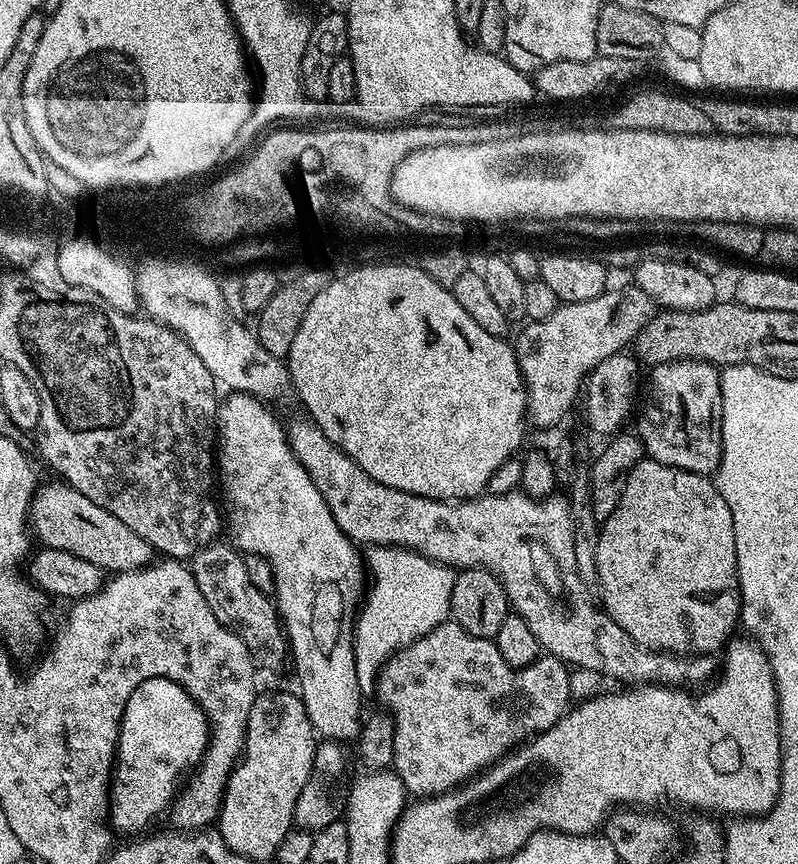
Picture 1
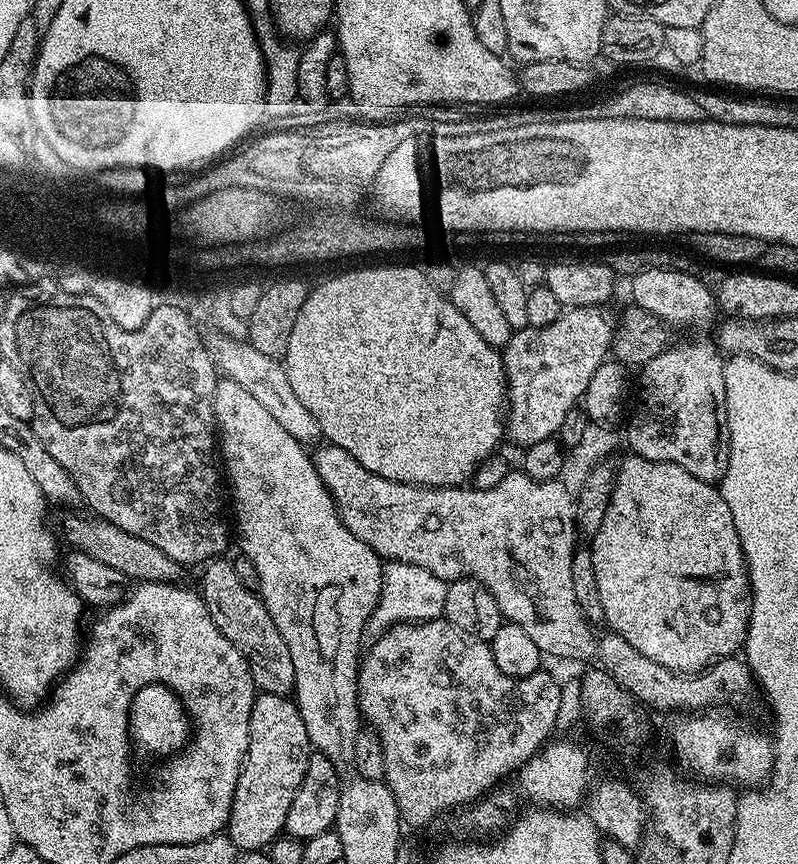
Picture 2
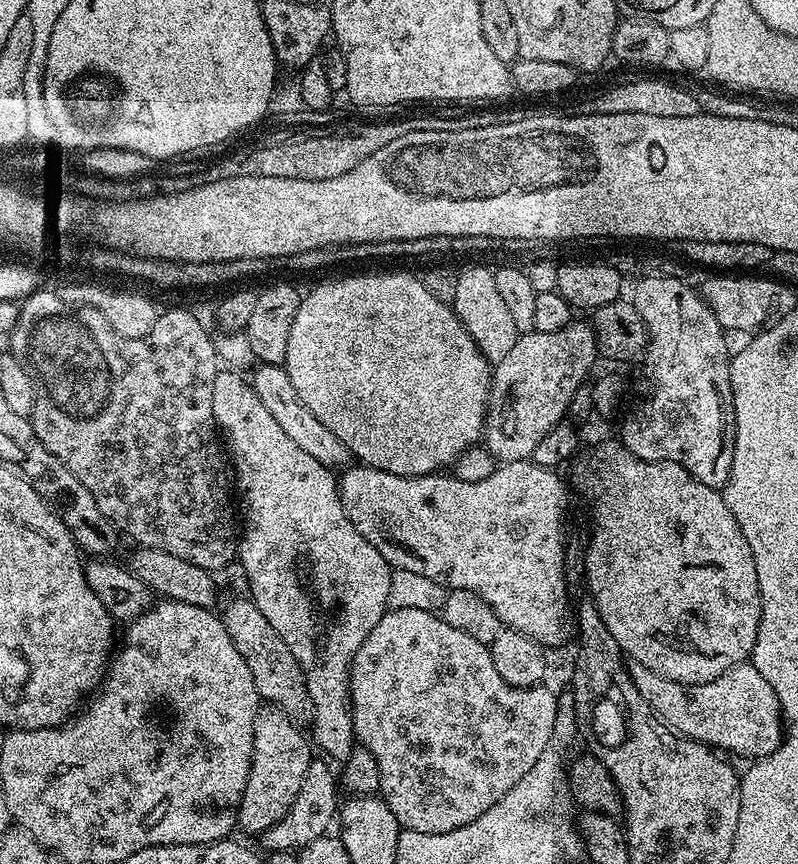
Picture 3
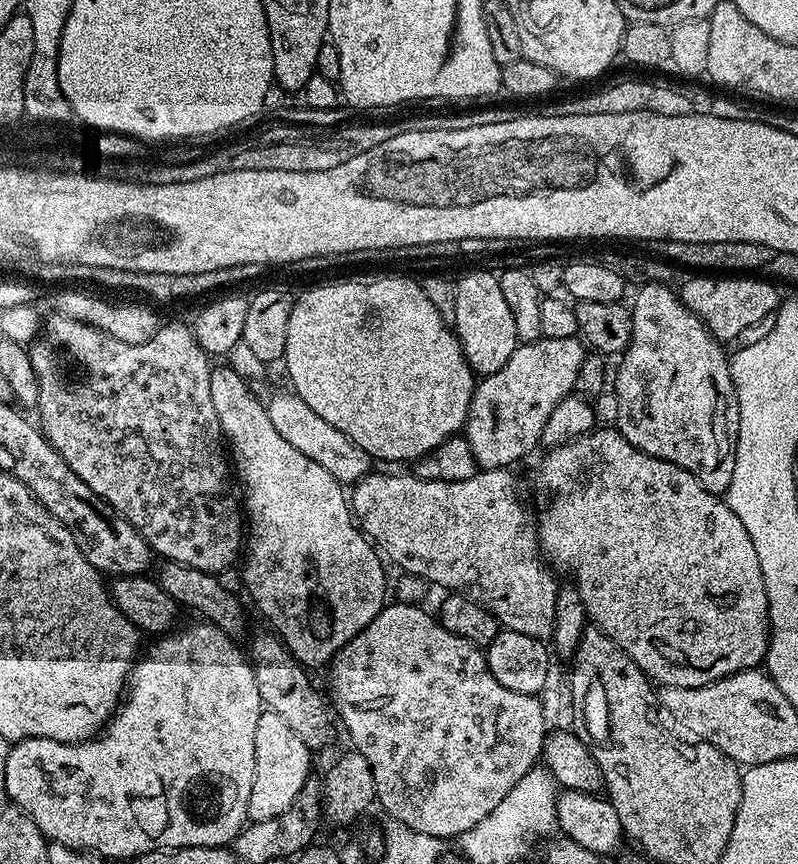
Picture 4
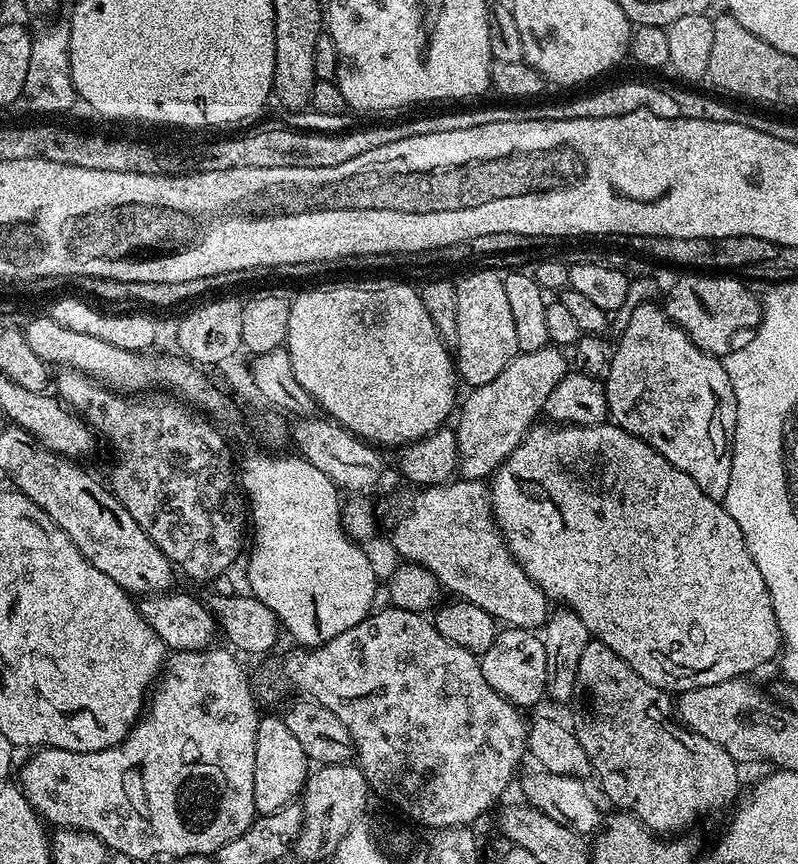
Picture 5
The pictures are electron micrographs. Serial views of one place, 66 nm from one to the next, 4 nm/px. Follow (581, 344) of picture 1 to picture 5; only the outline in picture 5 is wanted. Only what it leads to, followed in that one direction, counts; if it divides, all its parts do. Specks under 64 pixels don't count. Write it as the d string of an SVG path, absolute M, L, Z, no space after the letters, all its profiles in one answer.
M549 346L543 348L542 350L530 350L529 352L520 352L517 356L513 358L510 362L510 366L506 366L506 370L502 370L502 374L498 374L498 378L494 378L494 382L486 382L486 386L478 386L477 388L471 389L467 394L468 397L463 397L462 403L458 408L458 417L460 416L460 421L457 424L454 424L454 431L456 433L456 437L458 438L458 458L460 459L460 463L458 465L458 472L461 477L465 480L484 480L485 478L491 477L493 473L495 473L496 469L503 464L504 459L512 453L515 448L523 442L524 436L533 426L537 423L538 417L541 413L543 413L543 403L546 402L546 398L549 397L550 392L554 390L556 385L558 385L559 380L565 376L565 373L569 371L570 364L566 359L564 361L564 356L559 347Z

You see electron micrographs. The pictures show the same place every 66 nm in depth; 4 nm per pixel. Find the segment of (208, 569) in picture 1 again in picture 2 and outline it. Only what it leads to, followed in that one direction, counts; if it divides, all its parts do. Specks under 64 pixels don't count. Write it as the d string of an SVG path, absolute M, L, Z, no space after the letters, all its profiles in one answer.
M231 559L209 560L203 565L202 572L204 577L198 591L210 610L210 618L214 618L214 626L218 626L218 630L222 630L222 634L226 634L226 638L230 638L233 646L246 658L257 689L270 694L289 695L296 686L294 661L290 659L290 649L282 634L278 634L278 626L274 626L274 618L270 618L270 610L266 610L263 600L253 589L243 585Z

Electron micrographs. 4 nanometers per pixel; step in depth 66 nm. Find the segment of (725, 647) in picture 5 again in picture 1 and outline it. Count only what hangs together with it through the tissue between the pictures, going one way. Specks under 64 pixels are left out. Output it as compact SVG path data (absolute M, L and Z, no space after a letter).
M643 459L638 462L638 466L634 466L634 470L630 470L630 474L626 478L626 490L622 490L622 498L618 502L618 506L608 520L603 521L599 525L600 537L598 538L597 548L597 570L600 583L598 585L598 596L602 601L602 607L610 618L614 618L614 622L618 622L618 626L622 626L622 630L626 630L626 634L630 634L630 638L634 638L634 642L638 642L647 648L653 648L655 652L671 652L673 654L716 654L727 645L728 641L733 639L735 628L738 628L740 619L740 583L738 582L738 574L736 573L736 551L734 550L734 518L730 518L730 506L726 506L726 498L722 498L722 494L716 488L715 483L707 476L700 476L697 472L690 470L682 470L674 466L666 466L657 460Z

